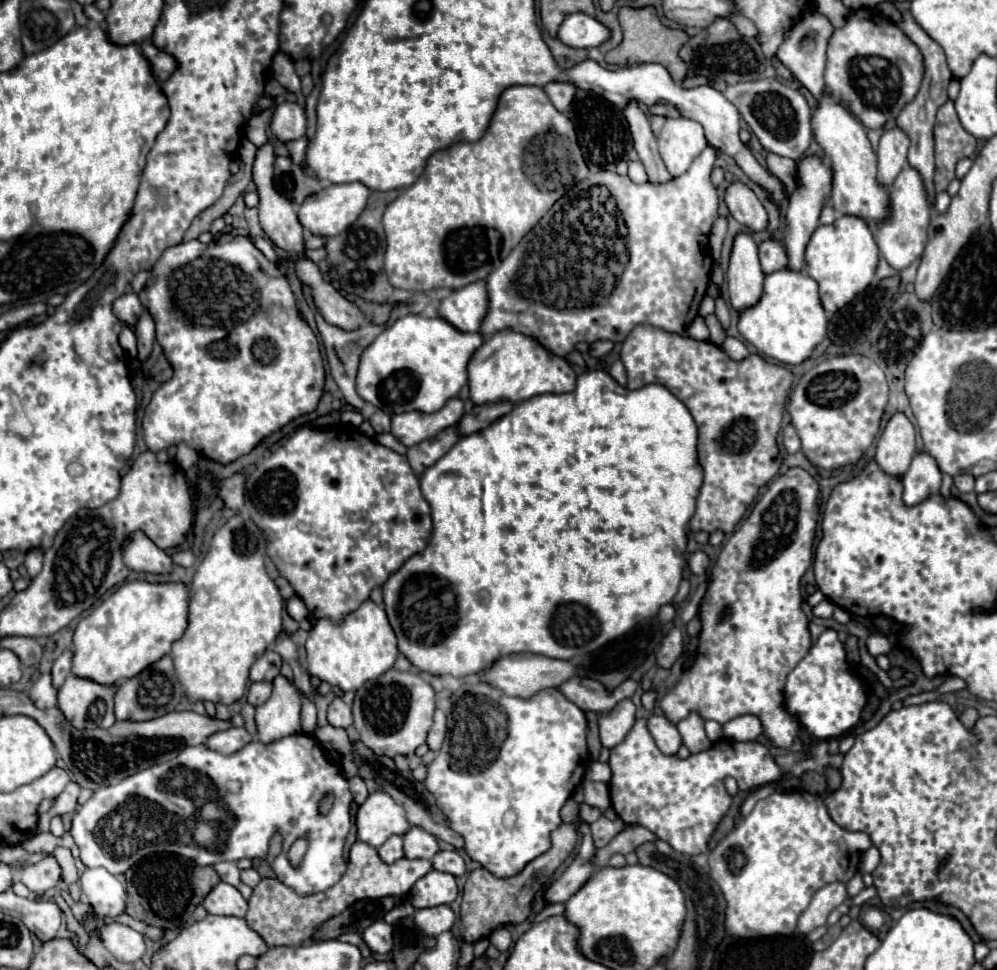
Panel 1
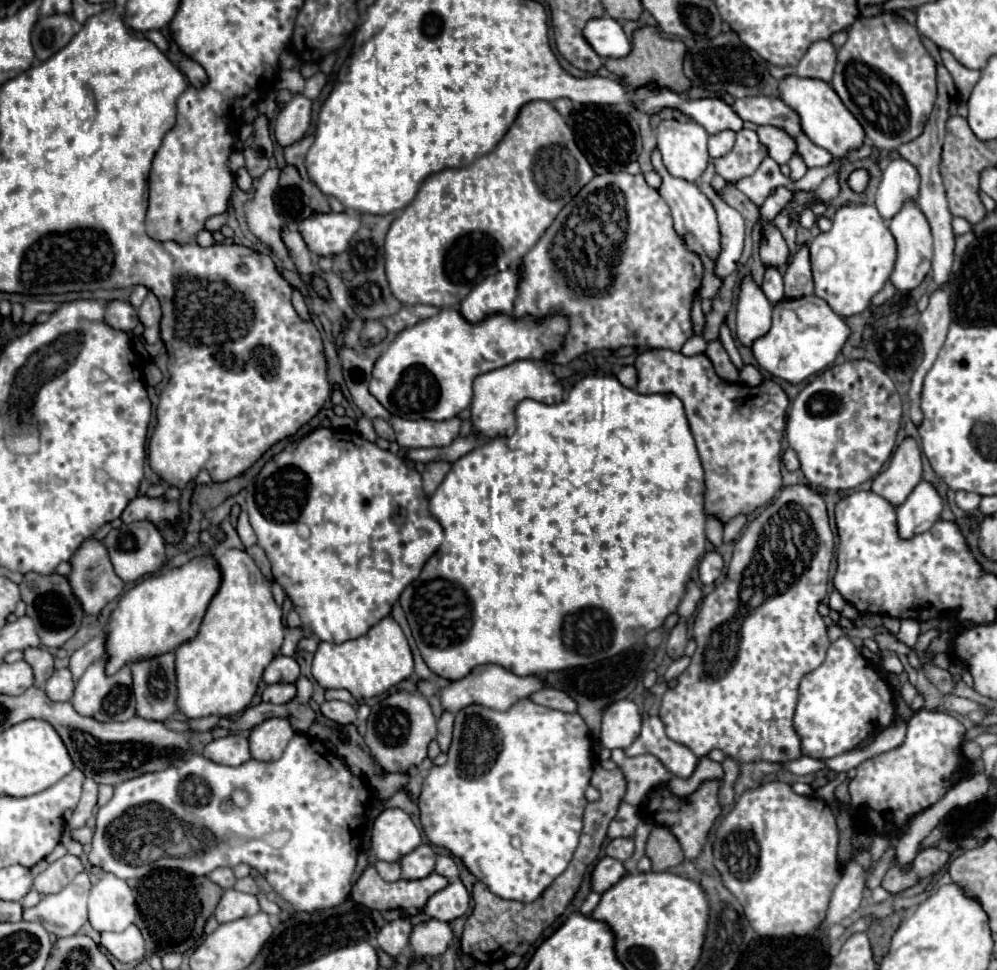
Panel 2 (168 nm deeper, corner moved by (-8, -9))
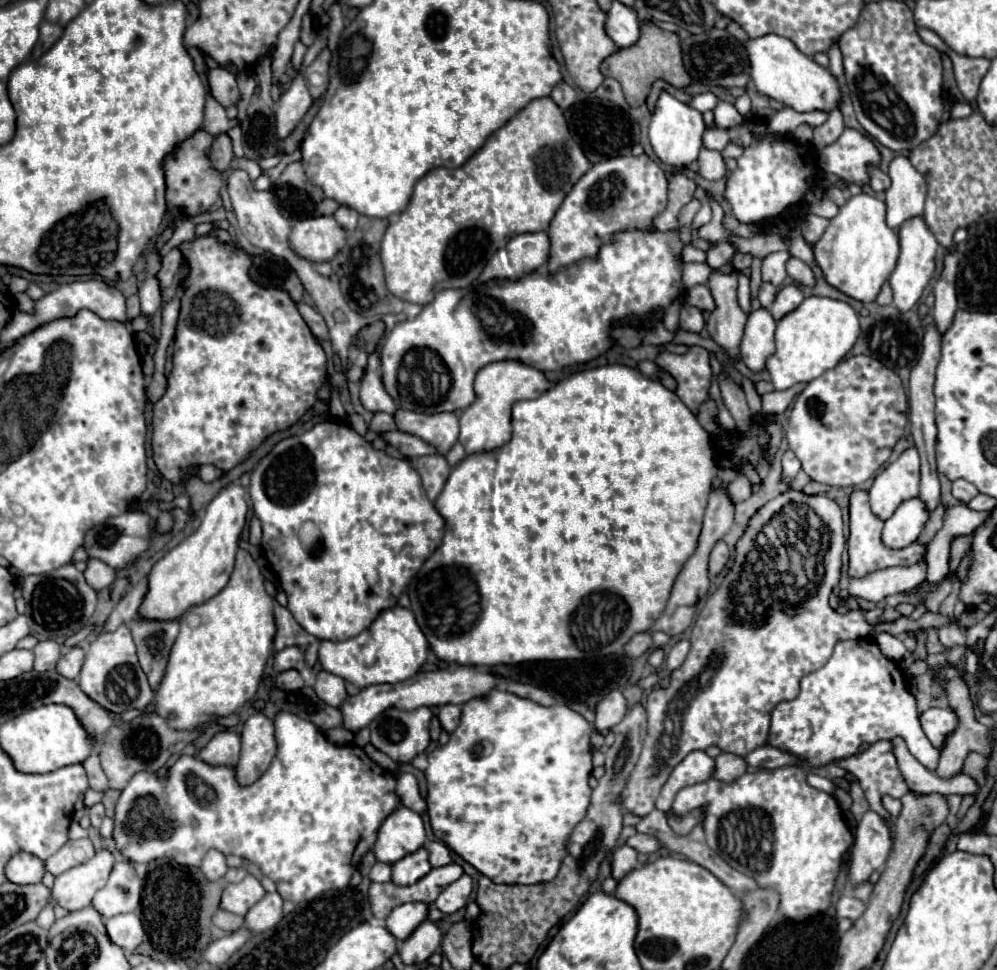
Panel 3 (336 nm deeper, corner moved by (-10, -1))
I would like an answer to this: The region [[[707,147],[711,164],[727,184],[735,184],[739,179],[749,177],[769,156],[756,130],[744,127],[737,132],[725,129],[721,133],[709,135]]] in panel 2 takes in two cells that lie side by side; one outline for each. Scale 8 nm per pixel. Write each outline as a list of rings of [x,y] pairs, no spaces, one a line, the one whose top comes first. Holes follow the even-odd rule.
[[[743,127],[735,132],[735,135],[735,145],[729,153],[711,158],[717,174],[721,175],[727,184],[735,184],[739,179],[749,177],[759,169],[762,160],[769,156],[768,149],[760,142],[756,130]]]
[[[725,129],[721,133],[708,136],[707,147],[710,154],[710,158],[721,157],[730,152],[732,146],[735,145],[735,132],[731,132],[731,129]]]

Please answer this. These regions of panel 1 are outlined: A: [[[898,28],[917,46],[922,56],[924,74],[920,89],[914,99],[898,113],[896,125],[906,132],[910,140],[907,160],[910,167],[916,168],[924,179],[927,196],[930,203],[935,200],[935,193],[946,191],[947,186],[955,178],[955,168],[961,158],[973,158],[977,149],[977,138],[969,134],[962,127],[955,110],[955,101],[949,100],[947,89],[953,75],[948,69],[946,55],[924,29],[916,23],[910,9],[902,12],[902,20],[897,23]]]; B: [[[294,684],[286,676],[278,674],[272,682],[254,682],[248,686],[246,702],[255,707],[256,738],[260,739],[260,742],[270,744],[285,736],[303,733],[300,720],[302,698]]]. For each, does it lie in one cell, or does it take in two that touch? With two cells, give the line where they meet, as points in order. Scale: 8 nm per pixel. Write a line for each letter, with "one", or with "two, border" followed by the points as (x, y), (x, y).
A: two, border (948, 100), (936, 111), (932, 128), (934, 141), (932, 185), (935, 192)
B: two, border (271, 682), (270, 695), (260, 705), (255, 707)

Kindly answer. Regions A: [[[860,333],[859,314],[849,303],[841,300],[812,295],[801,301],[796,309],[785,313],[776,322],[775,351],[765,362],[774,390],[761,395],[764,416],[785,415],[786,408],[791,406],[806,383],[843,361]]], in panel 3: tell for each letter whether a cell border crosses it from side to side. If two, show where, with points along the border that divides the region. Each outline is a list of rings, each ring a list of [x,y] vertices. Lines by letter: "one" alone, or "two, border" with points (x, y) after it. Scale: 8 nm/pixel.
A: two, border (804, 384), (796, 383), (792, 387), (783, 390), (774, 390)

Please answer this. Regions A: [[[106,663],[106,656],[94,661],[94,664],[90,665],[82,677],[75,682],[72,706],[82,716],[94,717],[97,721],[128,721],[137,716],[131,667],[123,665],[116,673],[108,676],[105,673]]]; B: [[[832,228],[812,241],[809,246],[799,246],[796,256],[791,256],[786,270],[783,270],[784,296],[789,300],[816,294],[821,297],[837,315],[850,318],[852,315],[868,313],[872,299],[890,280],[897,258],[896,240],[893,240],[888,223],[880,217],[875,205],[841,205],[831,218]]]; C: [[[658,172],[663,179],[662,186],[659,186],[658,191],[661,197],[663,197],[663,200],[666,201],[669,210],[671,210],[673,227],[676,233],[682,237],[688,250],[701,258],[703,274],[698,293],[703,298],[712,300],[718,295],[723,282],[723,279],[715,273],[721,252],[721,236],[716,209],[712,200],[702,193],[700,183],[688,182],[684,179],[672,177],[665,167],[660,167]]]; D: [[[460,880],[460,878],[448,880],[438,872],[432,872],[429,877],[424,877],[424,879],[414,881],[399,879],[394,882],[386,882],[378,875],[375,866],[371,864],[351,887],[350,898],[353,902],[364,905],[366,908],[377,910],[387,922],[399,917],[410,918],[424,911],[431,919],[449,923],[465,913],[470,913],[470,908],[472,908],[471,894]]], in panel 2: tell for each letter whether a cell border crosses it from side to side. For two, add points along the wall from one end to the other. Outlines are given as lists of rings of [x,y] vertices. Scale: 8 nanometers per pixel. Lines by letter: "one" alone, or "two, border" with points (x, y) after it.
A: one
B: two, border (809, 246), (810, 270), (813, 293)
C: one
D: two, border (449, 880), (443, 888), (438, 890), (425, 903), (423, 910)

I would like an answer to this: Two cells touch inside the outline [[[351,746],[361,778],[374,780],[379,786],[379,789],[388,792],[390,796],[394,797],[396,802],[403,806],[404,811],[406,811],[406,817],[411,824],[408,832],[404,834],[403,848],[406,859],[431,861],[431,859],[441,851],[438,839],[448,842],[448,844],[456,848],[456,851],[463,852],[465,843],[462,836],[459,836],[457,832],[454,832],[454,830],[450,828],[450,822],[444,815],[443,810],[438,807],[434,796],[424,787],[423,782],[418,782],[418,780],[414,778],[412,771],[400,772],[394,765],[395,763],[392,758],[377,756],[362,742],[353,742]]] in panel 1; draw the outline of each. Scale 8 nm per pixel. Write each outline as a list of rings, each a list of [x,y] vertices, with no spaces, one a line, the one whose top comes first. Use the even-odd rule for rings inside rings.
[[[353,742],[351,743],[351,746],[354,760],[358,766],[361,778],[370,778],[370,780],[374,780],[379,786],[379,789],[388,792],[390,796],[394,797],[394,800],[403,806],[404,811],[406,811],[408,822],[411,825],[426,830],[426,832],[432,834],[436,839],[451,844],[451,846],[456,848],[456,851],[463,852],[465,843],[462,836],[459,836],[457,832],[454,832],[454,830],[450,828],[450,822],[444,815],[443,810],[438,807],[434,796],[431,792],[428,792],[426,787],[424,787],[423,782],[418,782],[418,780],[414,778],[412,771],[400,772],[400,770],[394,765],[395,763],[392,758],[377,756],[362,742]]]
[[[413,825],[404,834],[403,848],[404,857],[409,860],[423,859],[431,861],[441,851],[438,839],[426,830]]]

